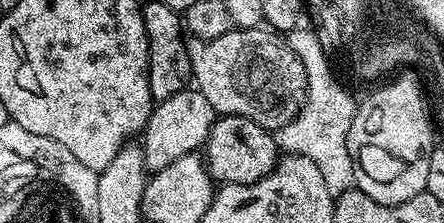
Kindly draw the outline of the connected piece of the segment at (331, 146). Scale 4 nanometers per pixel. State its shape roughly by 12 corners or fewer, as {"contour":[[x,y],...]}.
{"contour":[[313,29],[288,41],[306,65],[306,102],[273,131],[308,156],[328,192],[355,189],[348,152],[356,98]]}

